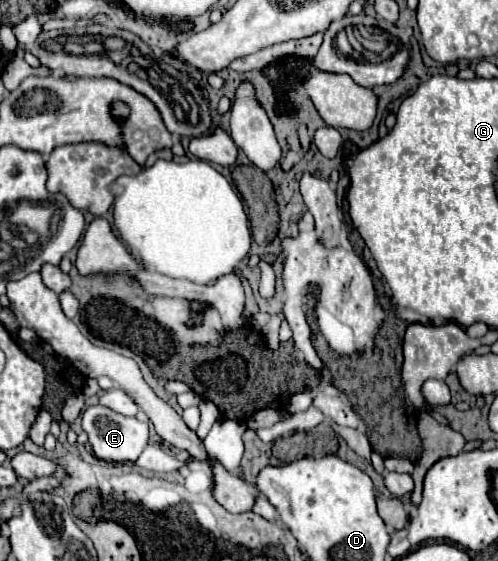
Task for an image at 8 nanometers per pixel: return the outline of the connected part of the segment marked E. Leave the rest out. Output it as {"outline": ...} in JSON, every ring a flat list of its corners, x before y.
{"outline":[[100,404,90,406,88,410,84,410,82,428,90,436,90,444,94,448,94,454,100,460,106,460,106,462,134,464,138,460,138,456,142,454,142,450,146,448,146,444,148,444,148,424,142,424,136,418,120,416,120,414,112,412,110,408,104,408]]}

